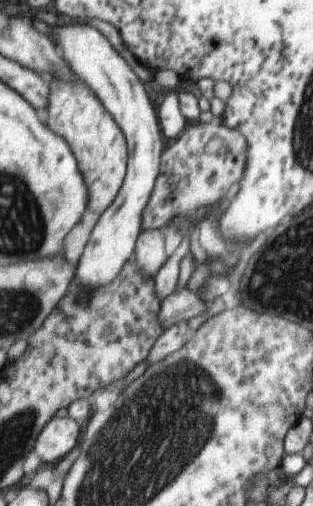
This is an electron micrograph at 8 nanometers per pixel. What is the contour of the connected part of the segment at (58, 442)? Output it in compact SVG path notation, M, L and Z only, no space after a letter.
M54 416L41 430L33 451L44 463L56 462L68 456L68 452L76 446L78 436L80 426L73 418Z

